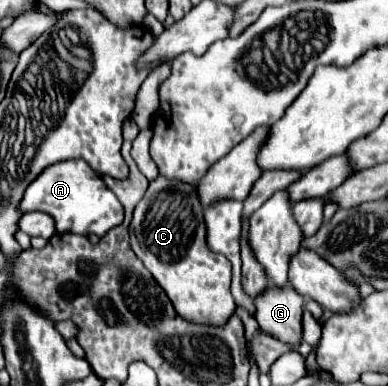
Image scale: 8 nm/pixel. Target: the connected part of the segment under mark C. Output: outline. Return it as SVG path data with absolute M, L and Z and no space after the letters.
M157 176L149 182L143 200L133 212L133 222L129 226L131 248L165 290L181 318L207 326L221 326L237 308L229 290L231 262L227 262L223 254L215 254L207 248L203 226L203 208L195 186Z

